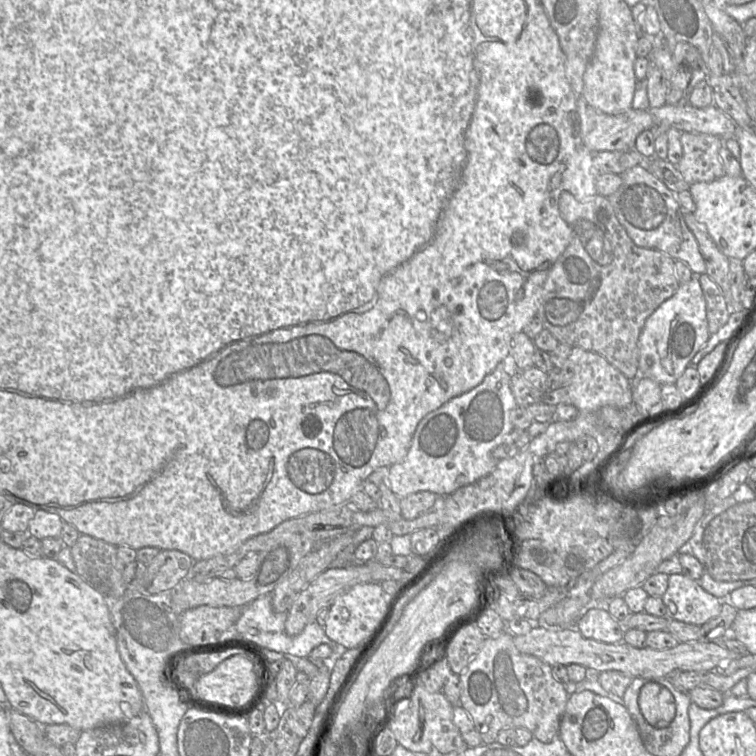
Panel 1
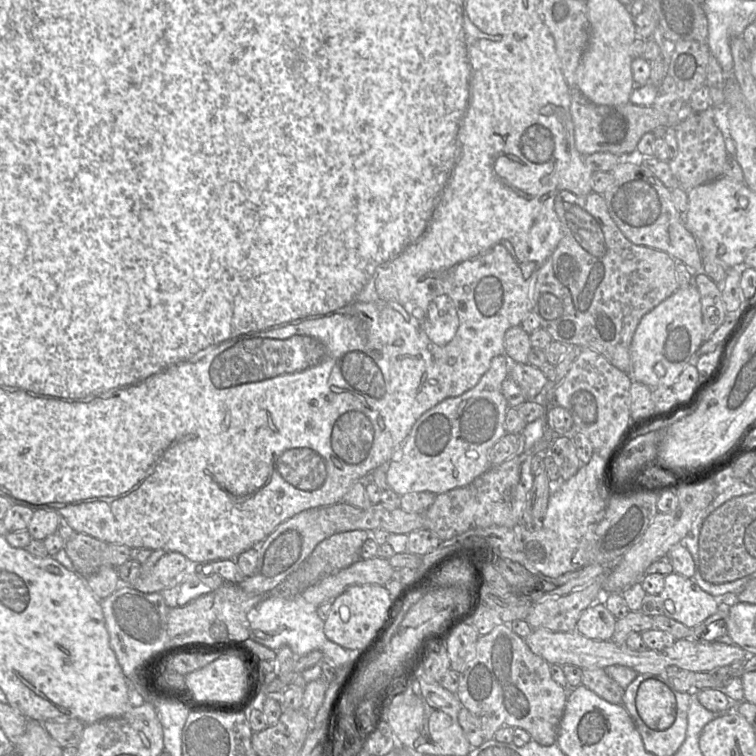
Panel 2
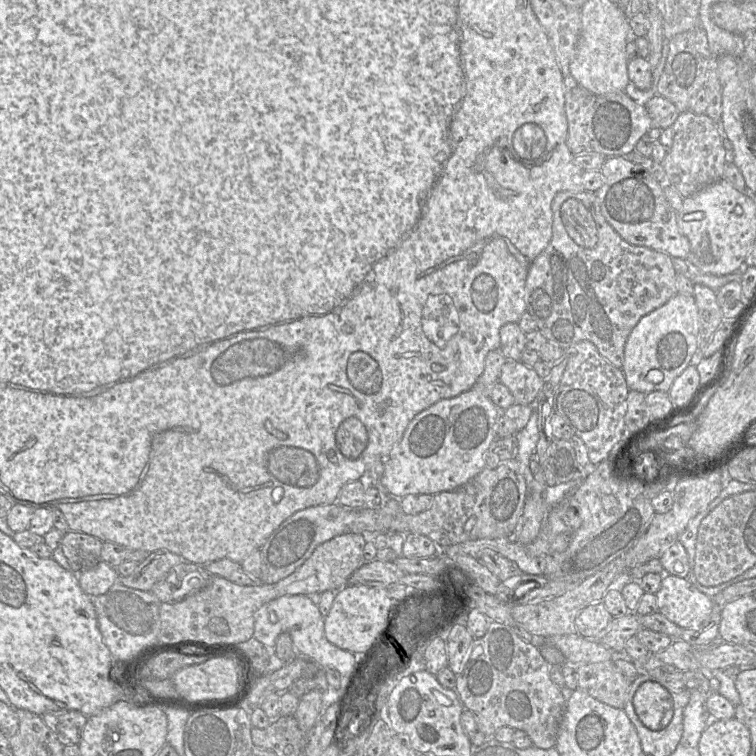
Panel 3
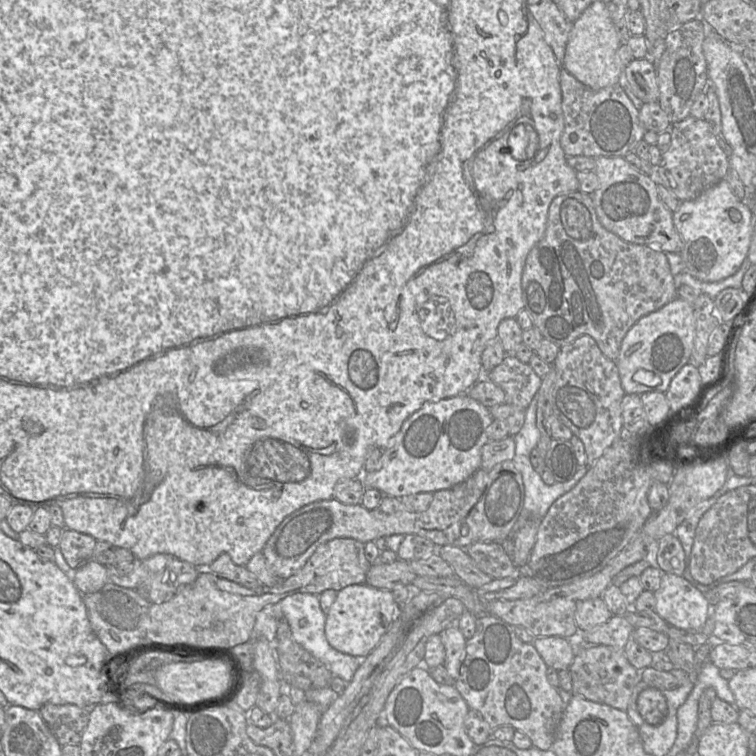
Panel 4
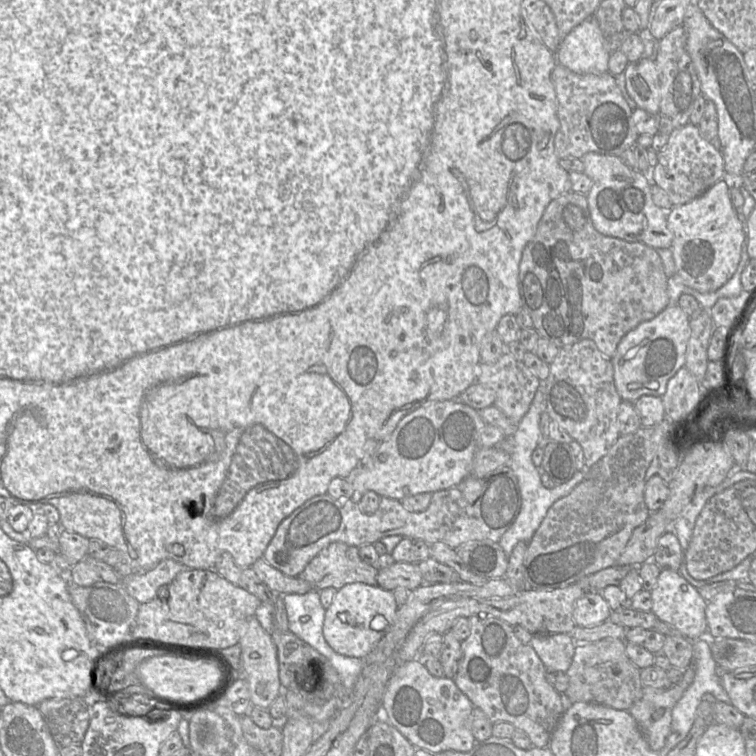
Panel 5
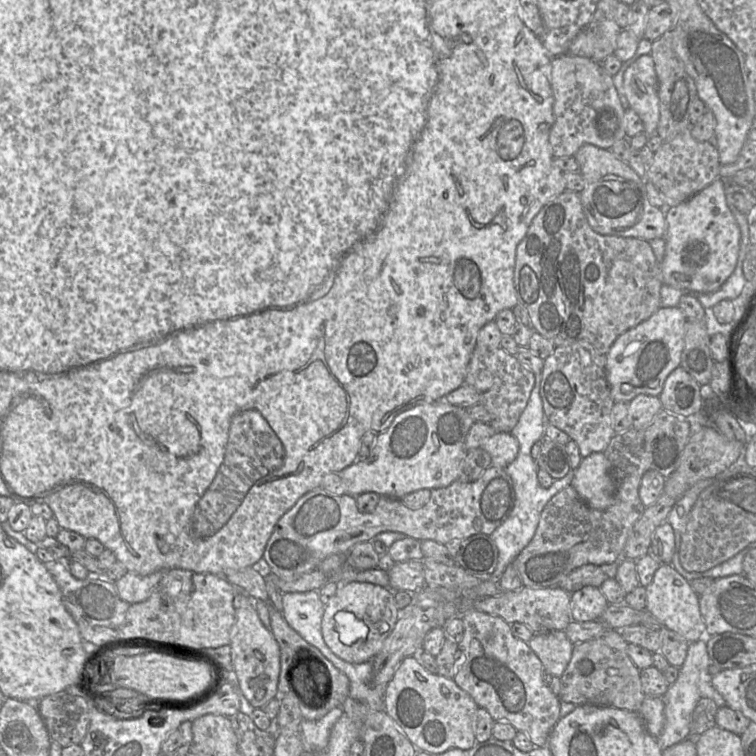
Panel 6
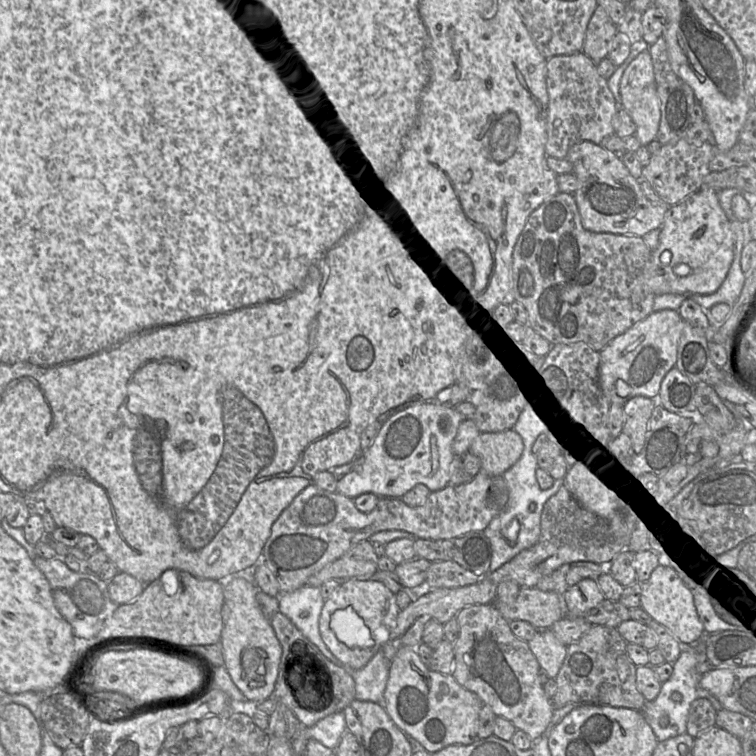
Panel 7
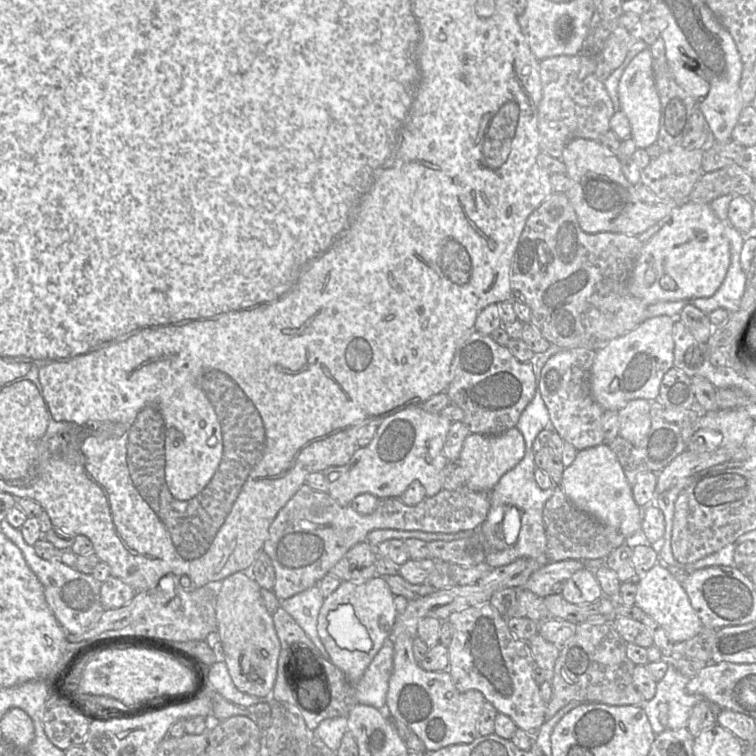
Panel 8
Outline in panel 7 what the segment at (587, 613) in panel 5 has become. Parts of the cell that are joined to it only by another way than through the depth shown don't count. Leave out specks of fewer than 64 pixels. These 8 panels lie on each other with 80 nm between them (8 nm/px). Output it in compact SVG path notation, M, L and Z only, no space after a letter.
M585 578L570 587L562 597L567 615L570 617L583 617L605 599L597 580L590 578Z

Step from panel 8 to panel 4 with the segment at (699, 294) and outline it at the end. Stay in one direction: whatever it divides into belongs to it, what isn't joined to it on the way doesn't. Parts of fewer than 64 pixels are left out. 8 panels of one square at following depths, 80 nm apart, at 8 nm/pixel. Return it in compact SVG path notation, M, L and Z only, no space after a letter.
M725 178L697 197L681 201L673 212L673 223L683 240L679 253L684 271L698 280L723 280L736 273L747 257L753 235L752 209L749 202L734 195Z

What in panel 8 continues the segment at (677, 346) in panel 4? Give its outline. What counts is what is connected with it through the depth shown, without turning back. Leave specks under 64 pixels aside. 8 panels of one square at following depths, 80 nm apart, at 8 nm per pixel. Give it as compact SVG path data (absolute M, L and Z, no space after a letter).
M661 315L644 320L632 331L617 337L596 350L591 367L591 392L596 402L606 410L620 410L634 399L657 400L665 373L674 367L674 341L672 329L676 318Z

